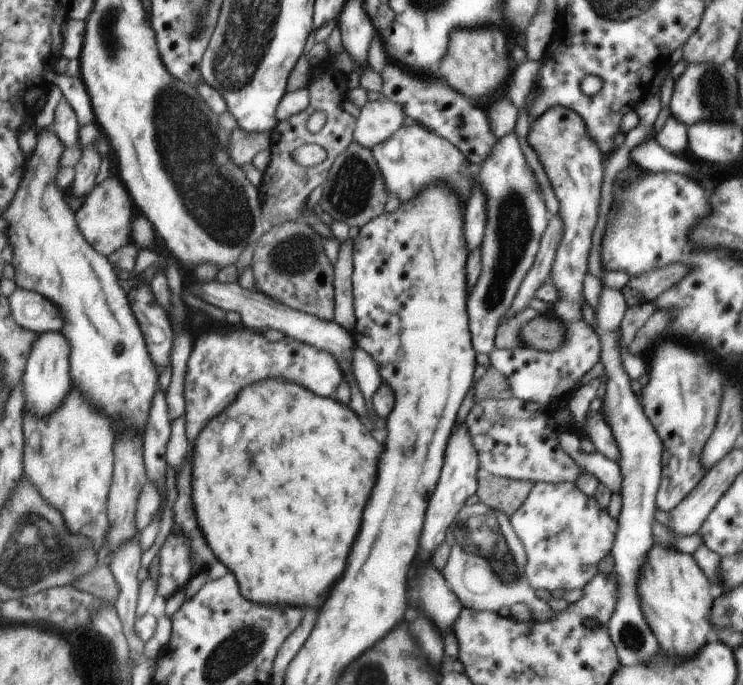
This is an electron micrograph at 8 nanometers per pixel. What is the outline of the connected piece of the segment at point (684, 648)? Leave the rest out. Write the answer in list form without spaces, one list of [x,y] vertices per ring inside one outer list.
[[[653,544],[653,554],[645,562],[645,578],[641,578],[641,610],[657,634],[657,642],[669,656],[687,656],[705,644],[705,636],[711,630],[707,622],[711,596],[709,582],[689,553],[682,553],[674,547]]]

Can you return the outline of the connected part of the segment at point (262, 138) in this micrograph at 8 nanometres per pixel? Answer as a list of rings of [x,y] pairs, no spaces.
[[[237,127],[231,133],[231,158],[239,166],[243,166],[247,162],[253,163],[257,154],[269,149],[273,141],[271,131],[267,133],[250,133],[244,128]]]

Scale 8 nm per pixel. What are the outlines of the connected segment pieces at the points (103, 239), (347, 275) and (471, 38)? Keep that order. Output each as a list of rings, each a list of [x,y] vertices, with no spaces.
[[[111,176],[105,182],[96,185],[90,192],[89,198],[86,198],[84,205],[76,212],[76,219],[81,226],[81,232],[105,256],[109,256],[111,252],[115,252],[131,242],[132,218],[137,208],[129,194],[128,189],[123,186],[123,180]]]
[[[352,240],[341,244],[341,254],[337,260],[336,317],[334,318],[346,331],[351,332],[355,317],[352,309]]]
[[[499,28],[489,30],[457,30],[453,34],[453,50],[449,50],[449,58],[439,64],[439,74],[443,80],[463,96],[471,100],[493,96],[503,82],[507,80],[507,56],[505,56],[505,40]]]

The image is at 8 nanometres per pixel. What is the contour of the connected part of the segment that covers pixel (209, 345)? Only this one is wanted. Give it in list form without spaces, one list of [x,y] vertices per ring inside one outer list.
[[[233,330],[233,332],[207,332],[197,338],[193,354],[187,366],[187,380],[185,380],[185,398],[187,398],[187,436],[193,444],[205,424],[221,414],[241,388],[265,380],[269,376],[281,376],[293,380],[315,394],[333,396],[339,388],[343,378],[341,367],[336,358],[317,347],[306,345],[291,337],[281,341],[271,342],[263,334],[255,334],[251,330]]]

